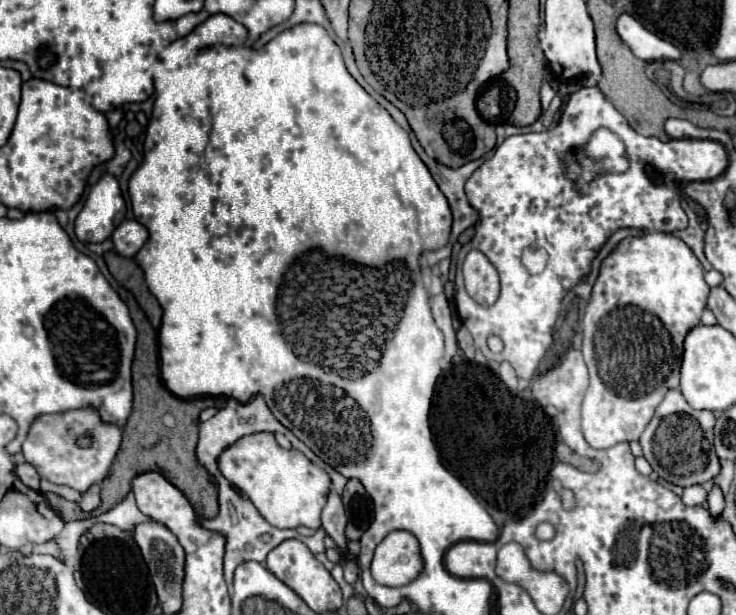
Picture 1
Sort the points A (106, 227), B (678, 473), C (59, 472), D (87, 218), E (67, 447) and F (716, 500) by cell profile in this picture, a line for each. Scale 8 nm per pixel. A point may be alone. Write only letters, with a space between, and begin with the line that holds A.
A D
B
C E
F

